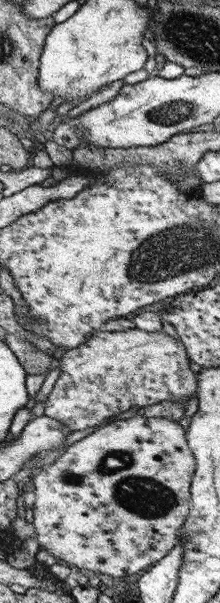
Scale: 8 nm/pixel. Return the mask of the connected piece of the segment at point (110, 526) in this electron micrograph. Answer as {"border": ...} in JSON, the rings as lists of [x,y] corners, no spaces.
{"border":[[[135,415],[124,420],[112,421],[105,427],[98,428],[91,434],[73,443],[67,451],[61,455],[55,463],[46,466],[39,475],[33,477],[33,489],[36,495],[33,505],[33,527],[35,527],[35,537],[40,549],[47,551],[53,559],[64,561],[64,564],[75,569],[89,569],[100,574],[111,577],[123,577],[133,575],[137,572],[146,571],[163,559],[176,545],[177,532],[183,526],[191,509],[190,485],[195,471],[195,458],[187,443],[186,424],[182,421],[173,421],[167,417],[143,417]]]}

